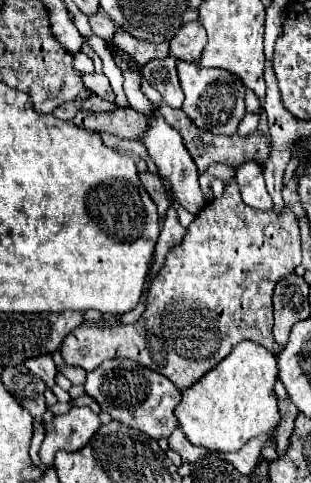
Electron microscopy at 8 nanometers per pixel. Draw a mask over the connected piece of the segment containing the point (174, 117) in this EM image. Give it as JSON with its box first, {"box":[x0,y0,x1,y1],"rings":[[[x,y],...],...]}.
{"box":[162,104,272,172],"rings":[[[166,104],[162,106],[162,116],[164,116],[164,120],[166,120],[174,130],[178,130],[178,132],[182,134],[184,146],[186,146],[186,150],[190,152],[192,160],[196,162],[198,172],[204,172],[204,170],[206,170],[208,166],[212,166],[212,164],[226,164],[226,166],[230,166],[230,168],[236,170],[238,166],[242,166],[242,164],[248,162],[248,160],[256,160],[258,164],[266,166],[266,162],[268,162],[268,158],[270,158],[272,142],[270,142],[260,130],[256,130],[256,132],[252,132],[252,134],[248,134],[248,136],[240,136],[240,134],[234,134],[234,136],[216,136],[216,134],[212,134],[212,132],[198,130],[198,126],[194,126],[194,124],[190,122],[190,118],[186,118],[186,114],[184,114],[182,110],[174,110],[174,108],[166,106]]]}

